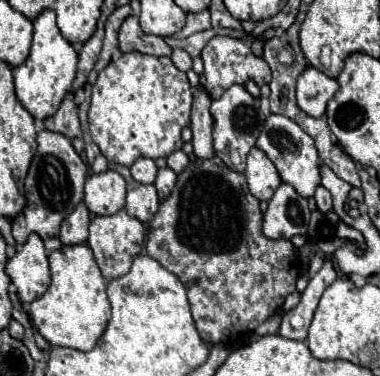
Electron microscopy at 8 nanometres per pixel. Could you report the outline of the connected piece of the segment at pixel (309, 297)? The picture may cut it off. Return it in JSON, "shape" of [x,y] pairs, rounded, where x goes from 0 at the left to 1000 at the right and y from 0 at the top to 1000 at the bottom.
{"shape":[[[861,686],[850,713],[813,745],[803,777],[792,782],[792,803],[771,824],[745,830],[739,867],[734,867],[734,888],[745,899],[766,899],[766,904],[803,904],[808,899],[808,878],[824,851],[824,830],[839,809],[839,793],[845,793],[850,771],[882,739],[887,739],[887,723],[876,713],[876,697]]]}

